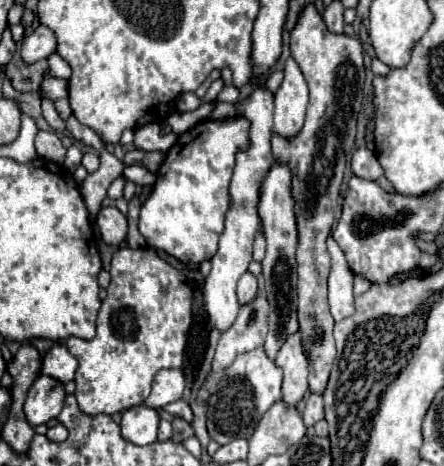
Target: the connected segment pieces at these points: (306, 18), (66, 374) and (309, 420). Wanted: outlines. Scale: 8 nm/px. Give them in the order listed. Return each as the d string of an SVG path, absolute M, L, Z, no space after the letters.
M306 4L298 16L296 26L290 32L292 58L298 62L308 88L310 102L304 128L294 142L286 142L282 136L272 134L272 152L278 160L292 168L292 192L296 198L296 222L298 222L298 320L302 330L302 344L310 358L310 392L324 392L332 362L336 358L334 348L334 320L326 302L326 278L330 272L330 254L326 250L326 238L332 230L334 208L338 202L346 152L352 150L356 138L356 118L362 106L364 94L364 62L362 42L356 36L326 32L322 14L314 4Z
M56 342L42 360L42 374L52 376L52 378L60 380L62 384L74 380L76 368L78 368L78 360L74 356L70 356L66 344L62 344L62 342Z
M308 394L306 402L304 402L304 410L302 410L302 418L306 426L316 424L318 420L324 418L324 400L318 394Z

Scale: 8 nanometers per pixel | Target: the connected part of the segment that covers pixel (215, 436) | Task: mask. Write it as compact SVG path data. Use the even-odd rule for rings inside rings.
M258 346L250 352L242 352L236 356L234 364L226 368L226 376L222 376L218 388L212 392L208 404L208 434L220 446L228 444L232 438L250 438L262 414L282 396L282 368L274 360L266 356L264 346Z

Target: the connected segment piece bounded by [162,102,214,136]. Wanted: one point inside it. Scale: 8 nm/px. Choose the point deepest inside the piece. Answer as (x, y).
(179, 123)

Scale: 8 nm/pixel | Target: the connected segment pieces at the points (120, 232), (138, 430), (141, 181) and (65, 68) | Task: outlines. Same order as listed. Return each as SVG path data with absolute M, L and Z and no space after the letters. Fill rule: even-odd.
M110 206L110 208L102 208L96 216L96 224L100 228L100 234L102 234L102 240L106 244L112 244L112 246L118 246L124 242L126 234L128 234L128 224L126 224L126 216Z
M146 404L132 406L122 414L122 422L120 422L122 436L138 446L152 444L158 434L158 420L160 420L158 410Z
M132 164L132 166L124 166L124 176L128 180L132 180L134 184L147 186L153 185L156 180L156 175L143 166Z
M52 54L52 56L48 58L48 64L50 64L50 72L52 72L52 76L56 76L56 78L64 78L64 80L68 80L68 78L72 76L72 68L70 68L70 64L68 64L60 54Z

